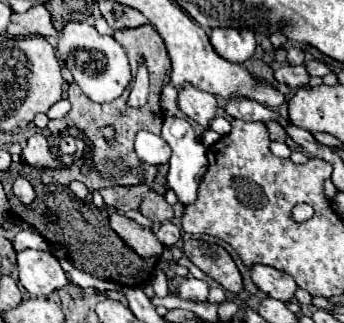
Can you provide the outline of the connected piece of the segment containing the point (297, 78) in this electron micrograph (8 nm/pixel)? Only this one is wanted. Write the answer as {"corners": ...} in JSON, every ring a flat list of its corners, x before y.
{"corners":[[281,64,281,68,275,70,275,80,279,84,287,84,287,86,307,86,309,84,309,74,307,68,301,66,291,66,291,64]]}

